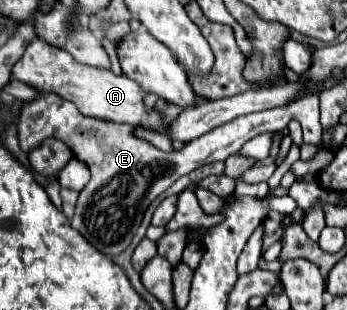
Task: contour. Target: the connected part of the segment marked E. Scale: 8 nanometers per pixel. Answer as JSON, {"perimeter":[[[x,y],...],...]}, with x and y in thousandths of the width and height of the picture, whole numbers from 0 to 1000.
{"perimeter":[[[902,297],[879,316],[839,329],[816,348],[781,348],[735,368],[689,374],[579,445],[539,458],[510,490],[464,490],[418,452],[389,445],[383,413],[366,400],[331,400],[303,387],[274,387],[239,374],[210,329],[170,316],[164,303],[118,303],[107,323],[78,329],[61,355],[61,381],[49,400],[55,465],[66,490],[95,484],[130,445],[182,452],[233,523],[245,523],[262,548],[256,594],[233,613],[216,697],[205,703],[205,729],[285,813],[303,826],[349,819],[389,761],[424,665],[464,632],[510,574],[625,516],[654,516],[666,497],[683,497],[695,471],[758,426],[816,419],[833,387],[862,387],[873,406],[879,461],[925,465],[925,400],[919,400],[919,303]]]}

